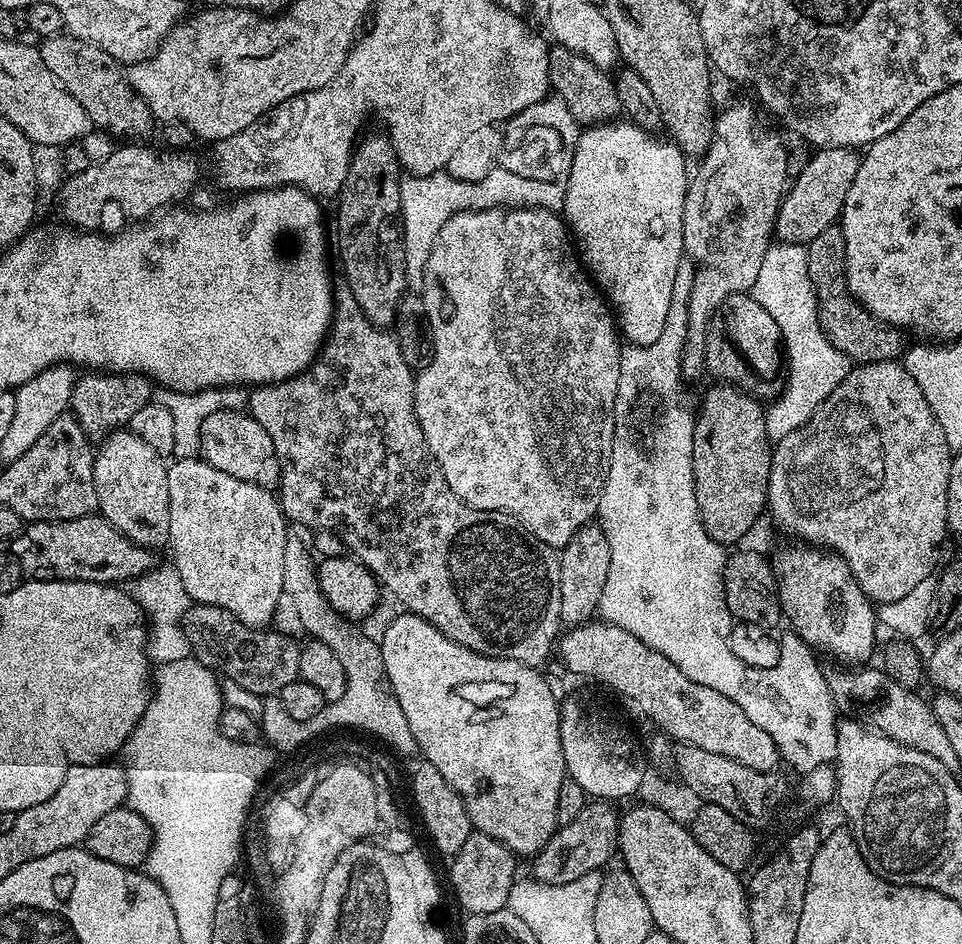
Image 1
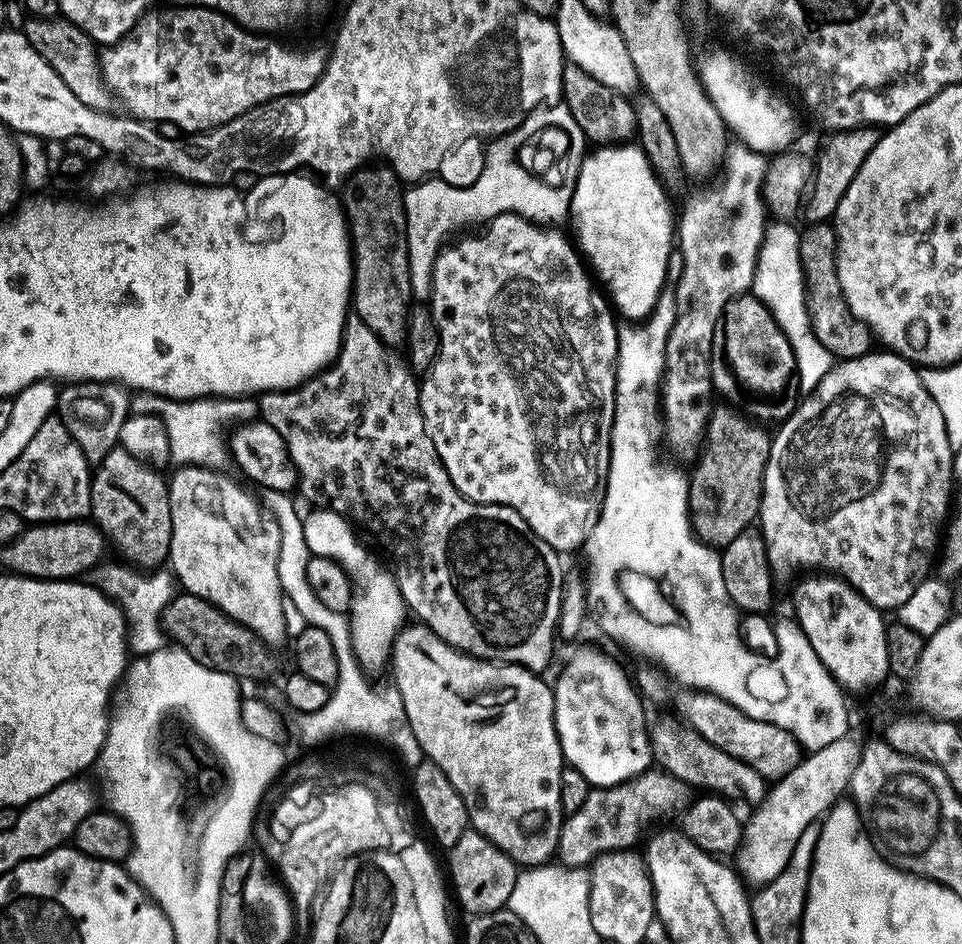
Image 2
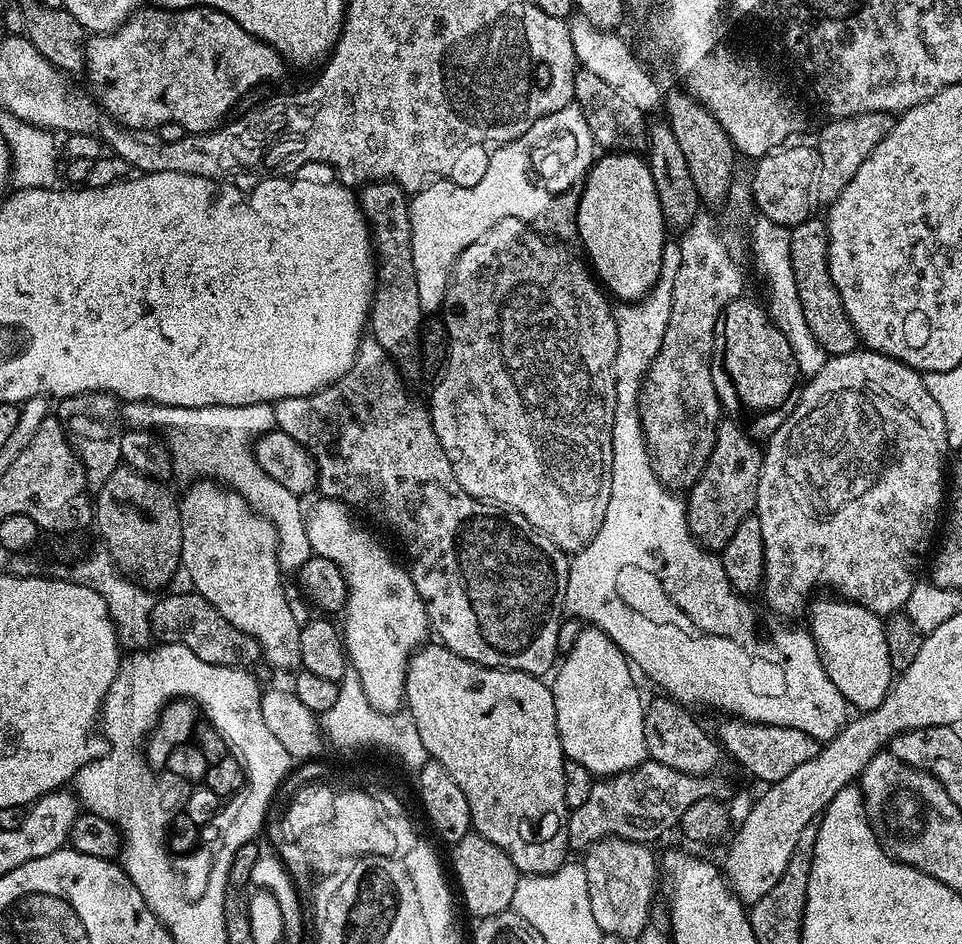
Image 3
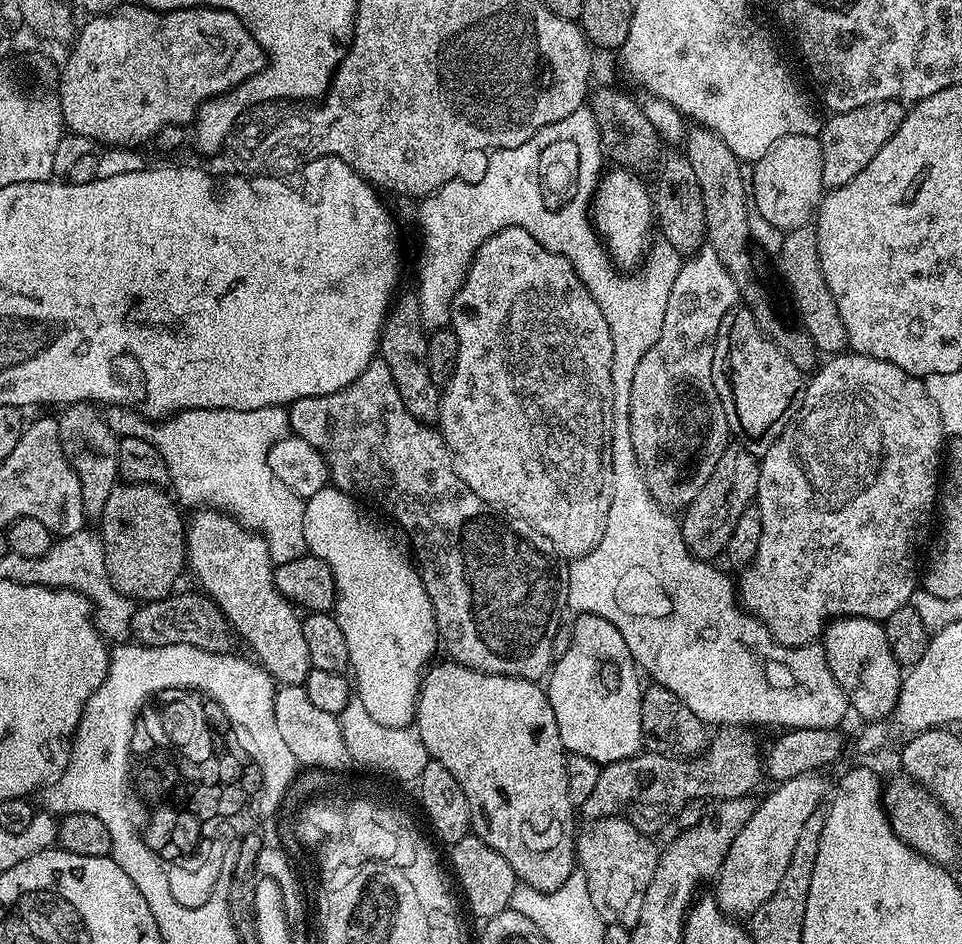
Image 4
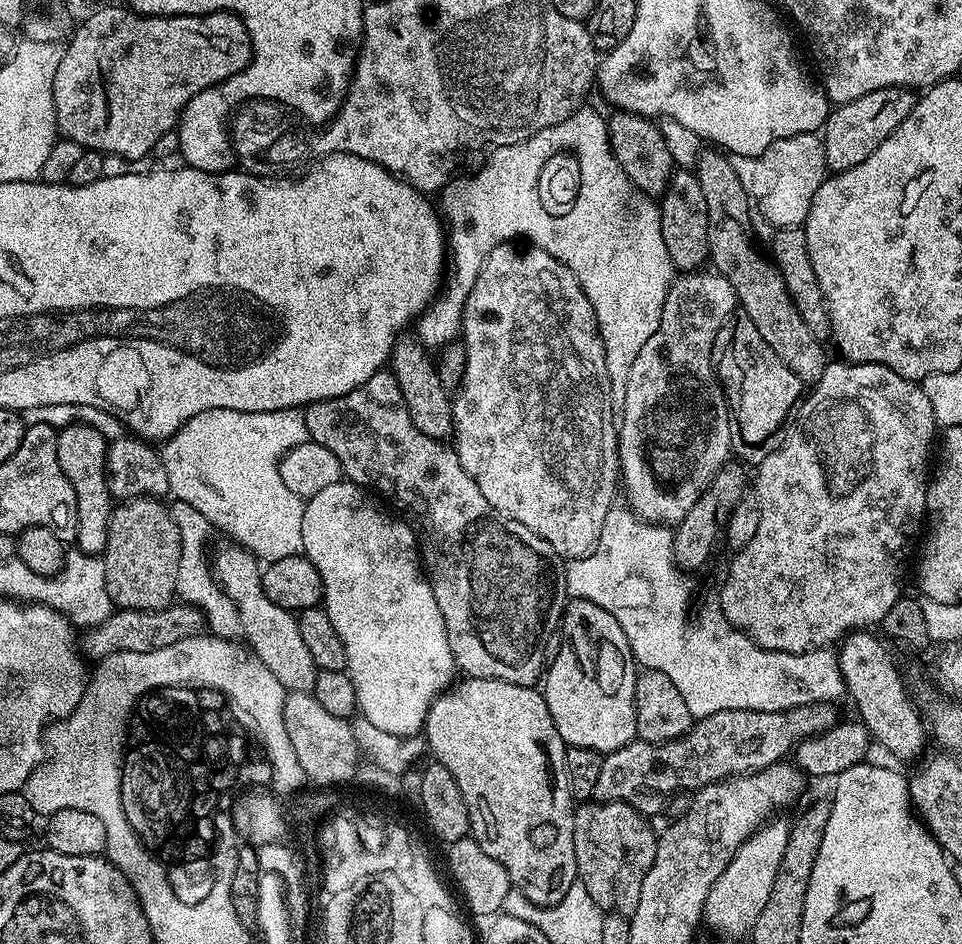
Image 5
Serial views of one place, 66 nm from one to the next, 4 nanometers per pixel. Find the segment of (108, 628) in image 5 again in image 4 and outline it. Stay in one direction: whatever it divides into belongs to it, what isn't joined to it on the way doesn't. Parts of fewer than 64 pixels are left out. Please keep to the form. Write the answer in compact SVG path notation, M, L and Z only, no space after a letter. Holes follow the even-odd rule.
M177 591L161 600L141 603L132 613L132 636L145 648L185 644L207 652L232 652L234 633L224 611L203 591L195 591Z

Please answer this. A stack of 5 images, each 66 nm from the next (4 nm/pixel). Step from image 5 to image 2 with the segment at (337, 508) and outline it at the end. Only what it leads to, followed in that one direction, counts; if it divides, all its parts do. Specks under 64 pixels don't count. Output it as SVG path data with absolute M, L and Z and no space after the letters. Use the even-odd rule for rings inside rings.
M316 508L309 516L303 517L306 546L313 556L325 556L338 562L354 581L350 609L353 652L365 673L380 672L384 667L389 667L392 648L396 645L397 636L405 627L404 619L410 616L410 608L404 601L404 594L396 581L393 569L389 565L387 568L360 541L361 533L354 527L353 521L343 511L332 508Z

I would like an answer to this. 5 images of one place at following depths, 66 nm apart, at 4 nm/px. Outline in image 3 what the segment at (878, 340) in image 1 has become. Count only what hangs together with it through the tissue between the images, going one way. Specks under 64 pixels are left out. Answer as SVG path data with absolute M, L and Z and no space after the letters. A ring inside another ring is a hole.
M811 218L791 229L792 268L796 272L798 298L802 302L802 314L810 326L810 334L828 356L841 356L857 351L858 337L846 310L842 298L830 278L828 269L828 226L823 219Z

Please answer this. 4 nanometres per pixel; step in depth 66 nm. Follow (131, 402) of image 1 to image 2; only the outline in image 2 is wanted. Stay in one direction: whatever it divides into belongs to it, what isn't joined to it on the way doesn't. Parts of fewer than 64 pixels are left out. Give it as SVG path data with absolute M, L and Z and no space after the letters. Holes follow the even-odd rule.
M93 380L82 384L71 384L59 389L56 412L60 421L70 430L70 434L78 442L82 454L86 454L89 465L98 466L118 447L120 431L130 415L130 392L123 384L99 384Z

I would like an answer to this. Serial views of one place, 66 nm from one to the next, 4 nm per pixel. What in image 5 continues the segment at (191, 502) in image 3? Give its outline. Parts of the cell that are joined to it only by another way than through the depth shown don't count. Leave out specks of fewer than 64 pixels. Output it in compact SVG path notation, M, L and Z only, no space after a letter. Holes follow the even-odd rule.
M224 542L216 553L211 553L210 567L212 577L220 585L220 591L225 592L228 599L236 604L240 632L247 647L264 663L266 670L274 674L285 691L311 692L318 671L316 663L314 658L310 658L310 650L302 639L302 630L298 630L297 617L278 606L278 602L270 602L270 598L266 598L260 577L261 561L247 548L235 542Z

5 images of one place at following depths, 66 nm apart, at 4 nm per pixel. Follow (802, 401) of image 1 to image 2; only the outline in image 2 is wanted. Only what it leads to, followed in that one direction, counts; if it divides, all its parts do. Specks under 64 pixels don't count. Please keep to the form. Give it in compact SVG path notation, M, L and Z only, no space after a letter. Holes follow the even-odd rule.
M772 222L765 227L764 240L760 244L756 259L755 278L752 281L752 294L767 306L778 326L786 334L796 359L796 378L799 387L811 390L822 382L822 378L833 366L834 358L812 329L808 313L808 291L804 289L804 271L800 261L801 233L796 232L792 222Z

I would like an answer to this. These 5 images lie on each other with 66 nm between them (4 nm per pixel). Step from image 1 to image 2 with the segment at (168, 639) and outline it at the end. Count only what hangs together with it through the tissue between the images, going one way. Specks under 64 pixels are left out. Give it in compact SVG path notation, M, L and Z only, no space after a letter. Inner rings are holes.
M101 562L90 573L91 583L119 604L128 624L128 647L136 656L148 656L165 647L166 633L162 623L169 602L178 595L178 581L171 571L152 570L145 574L127 563Z

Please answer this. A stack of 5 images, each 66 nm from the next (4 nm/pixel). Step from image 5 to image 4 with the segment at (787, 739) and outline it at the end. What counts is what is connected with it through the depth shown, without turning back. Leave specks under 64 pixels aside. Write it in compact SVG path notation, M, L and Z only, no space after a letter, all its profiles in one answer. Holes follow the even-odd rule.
M720 726L715 729L705 749L699 756L681 758L679 756L663 756L657 752L641 750L635 756L622 762L605 764L598 774L598 782L590 793L590 798L582 805L582 812L588 815L589 821L601 820L604 816L623 816L640 832L657 834L664 828L667 820L675 821L683 807L692 801L719 802L721 800L737 800L747 797L748 792L756 788L756 783L762 776L762 744L756 741L756 736L748 726Z

